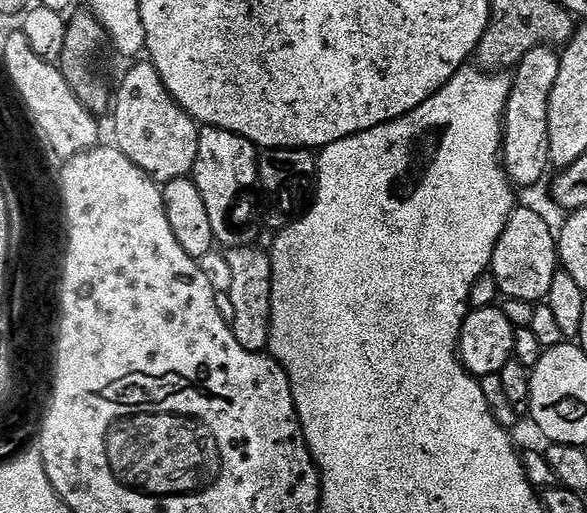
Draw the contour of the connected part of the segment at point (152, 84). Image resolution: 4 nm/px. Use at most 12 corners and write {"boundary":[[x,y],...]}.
{"boundary":[[149,60],[112,97],[113,144],[153,181],[190,177],[200,126]]}

